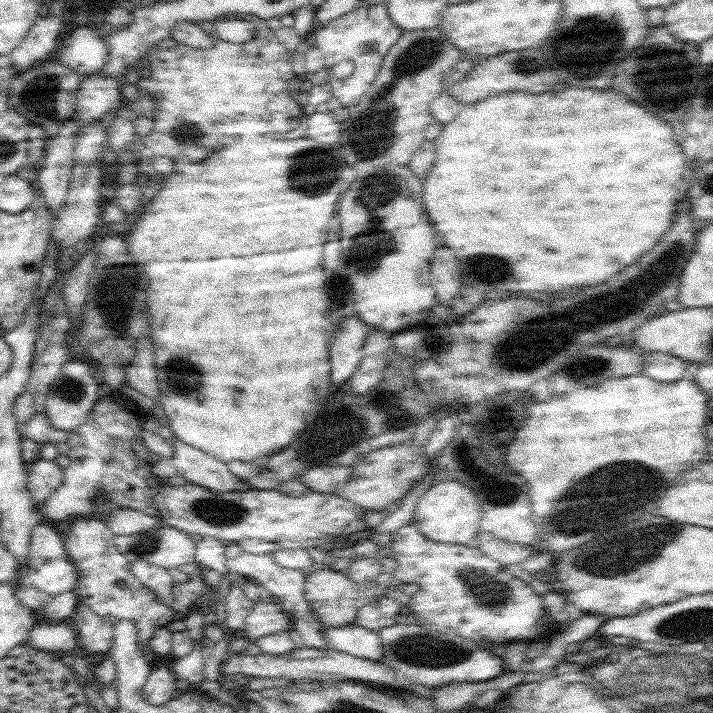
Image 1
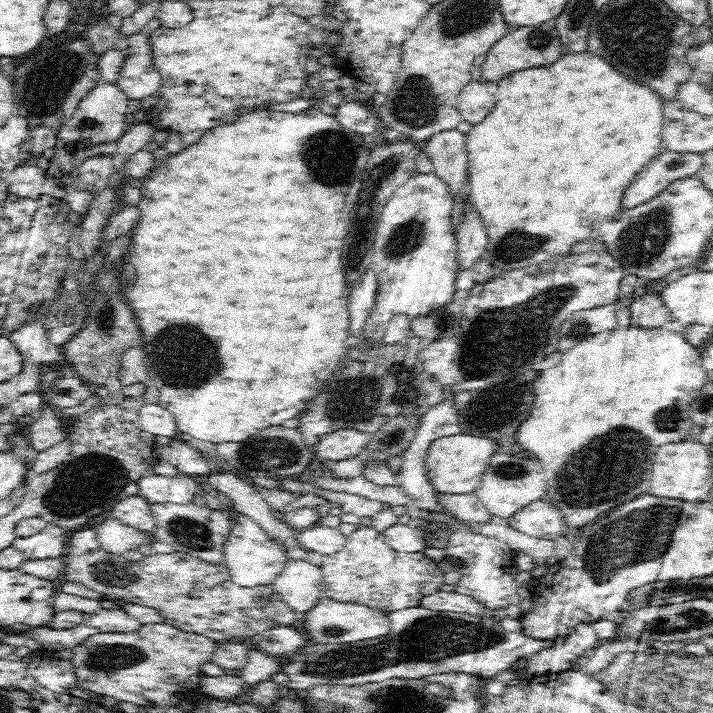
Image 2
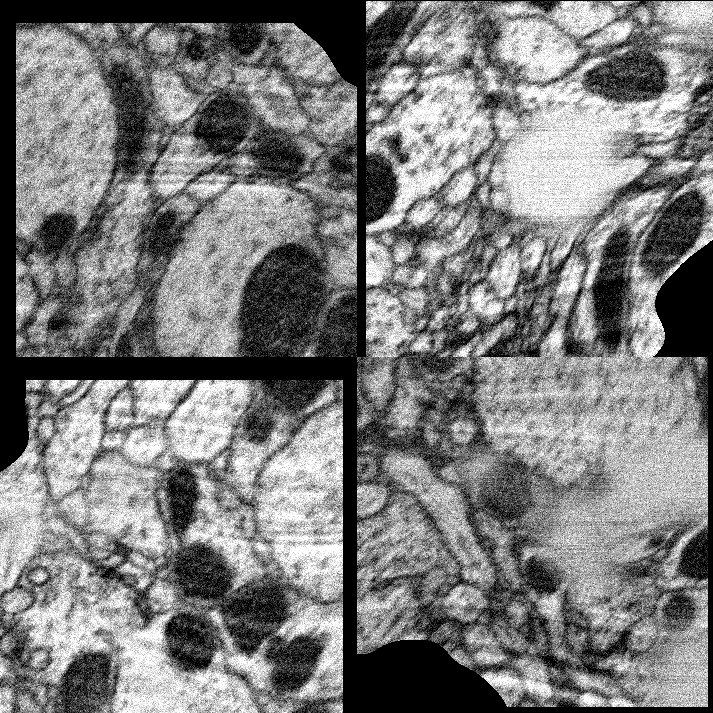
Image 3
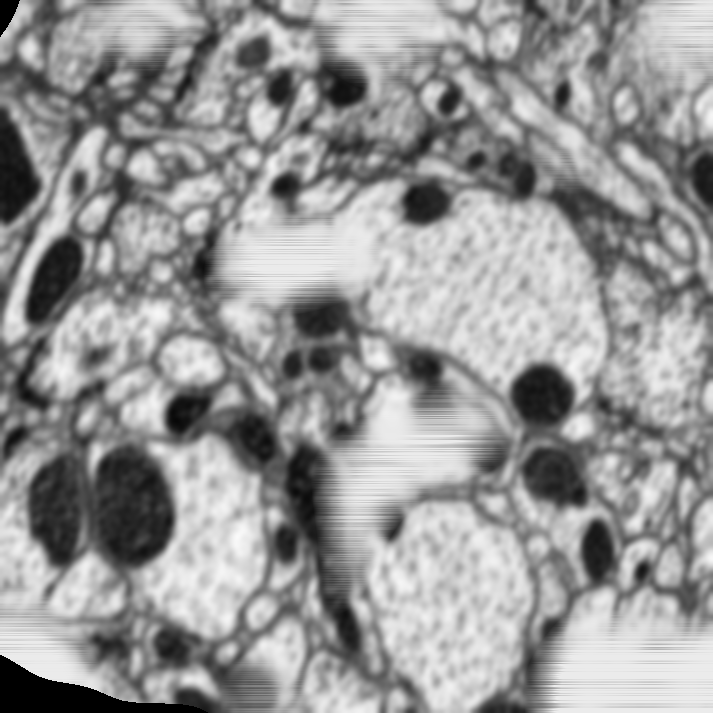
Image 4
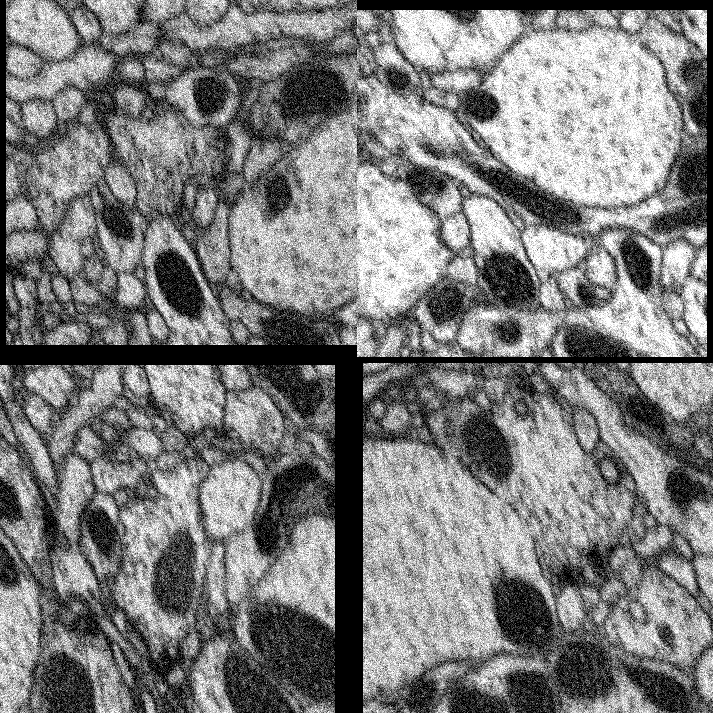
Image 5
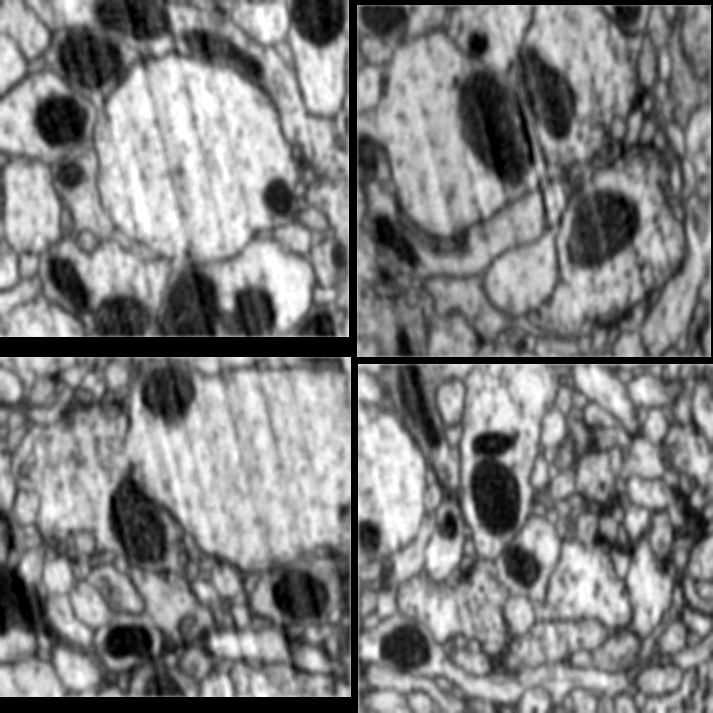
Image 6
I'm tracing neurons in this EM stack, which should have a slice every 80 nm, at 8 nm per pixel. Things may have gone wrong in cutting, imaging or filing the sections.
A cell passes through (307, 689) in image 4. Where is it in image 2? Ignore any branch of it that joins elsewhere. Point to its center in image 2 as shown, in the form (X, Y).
(651, 241)

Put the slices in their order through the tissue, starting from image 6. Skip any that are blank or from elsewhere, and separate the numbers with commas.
6, 3, 5, 1, 4, 2

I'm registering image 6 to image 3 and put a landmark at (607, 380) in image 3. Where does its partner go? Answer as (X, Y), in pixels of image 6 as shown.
(302, 442)

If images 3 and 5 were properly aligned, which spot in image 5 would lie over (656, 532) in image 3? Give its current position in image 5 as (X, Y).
(211, 243)

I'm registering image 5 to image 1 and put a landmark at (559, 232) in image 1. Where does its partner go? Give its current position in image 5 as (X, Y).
(547, 138)

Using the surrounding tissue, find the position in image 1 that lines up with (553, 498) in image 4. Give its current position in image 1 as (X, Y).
(393, 117)

